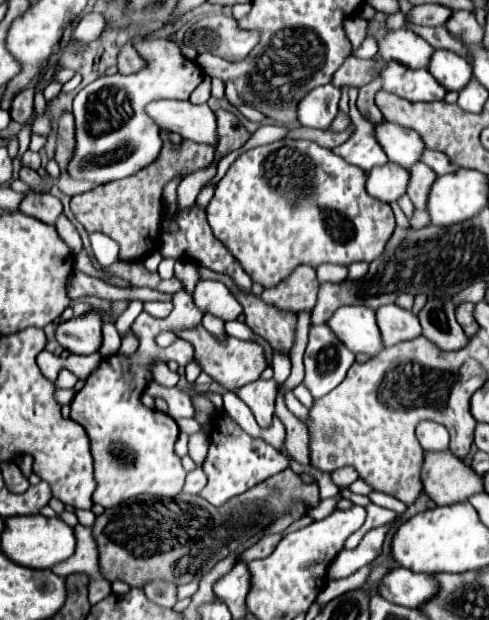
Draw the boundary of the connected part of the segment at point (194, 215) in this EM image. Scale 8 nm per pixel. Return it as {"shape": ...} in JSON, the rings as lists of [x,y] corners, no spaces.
{"shape":[[[194,203],[188,209],[182,209],[180,213],[174,215],[174,221],[178,225],[176,233],[164,235],[162,237],[162,247],[160,253],[164,257],[174,257],[174,259],[186,259],[186,261],[194,261],[200,267],[206,267],[214,273],[224,273],[228,277],[232,277],[234,285],[242,291],[242,293],[250,293],[252,289],[252,279],[244,273],[244,269],[240,269],[240,265],[236,265],[236,259],[228,253],[228,249],[224,249],[224,245],[220,245],[220,241],[216,241],[216,237],[210,231],[210,225],[206,221],[206,211]]]}

